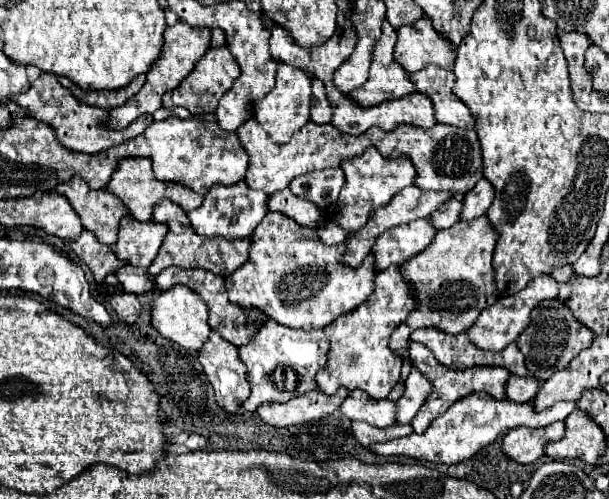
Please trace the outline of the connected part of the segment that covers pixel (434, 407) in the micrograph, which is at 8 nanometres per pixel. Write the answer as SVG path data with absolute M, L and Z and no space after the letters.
M411 344L409 346L409 354L411 354L411 362L413 366L419 368L421 374L425 374L431 382L433 382L433 392L429 394L427 402L421 406L421 410L417 412L417 416L413 418L411 426L417 432L425 432L425 428L429 428L429 424L441 416L441 412L445 412L449 408L449 404L453 404L455 400L461 400L461 396L469 396L475 392L485 392L497 400L505 398L505 382L509 378L509 372L505 368L467 368L467 370L449 370L443 364L439 364L435 360L435 356L431 354L429 348L425 348L423 344Z

